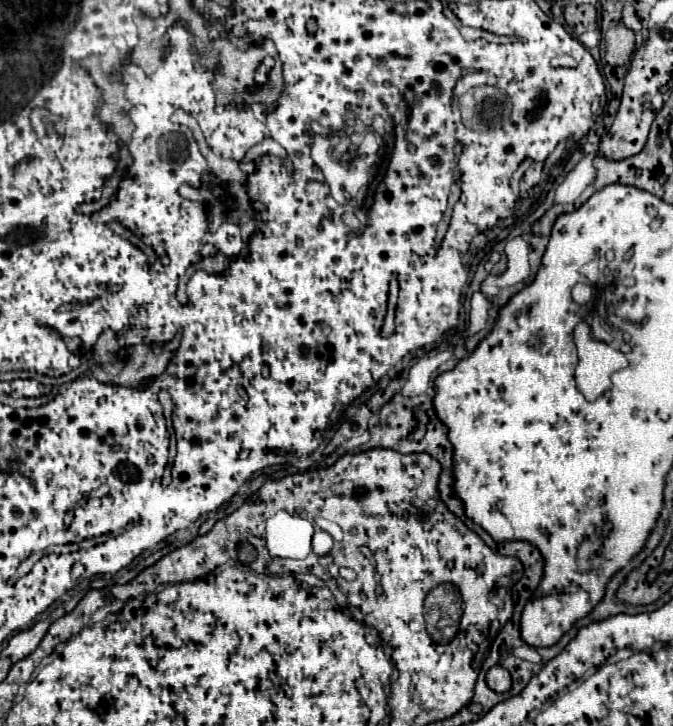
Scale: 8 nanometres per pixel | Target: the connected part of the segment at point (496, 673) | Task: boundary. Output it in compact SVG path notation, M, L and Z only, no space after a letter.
M492 666L486 674L486 682L494 692L508 692L512 686L512 678L510 672L502 666Z

